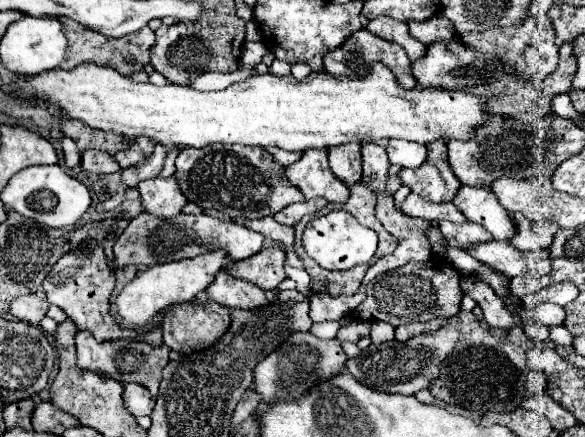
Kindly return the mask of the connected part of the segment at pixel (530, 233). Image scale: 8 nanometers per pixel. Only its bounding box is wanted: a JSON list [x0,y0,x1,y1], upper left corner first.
[510,214,558,250]

